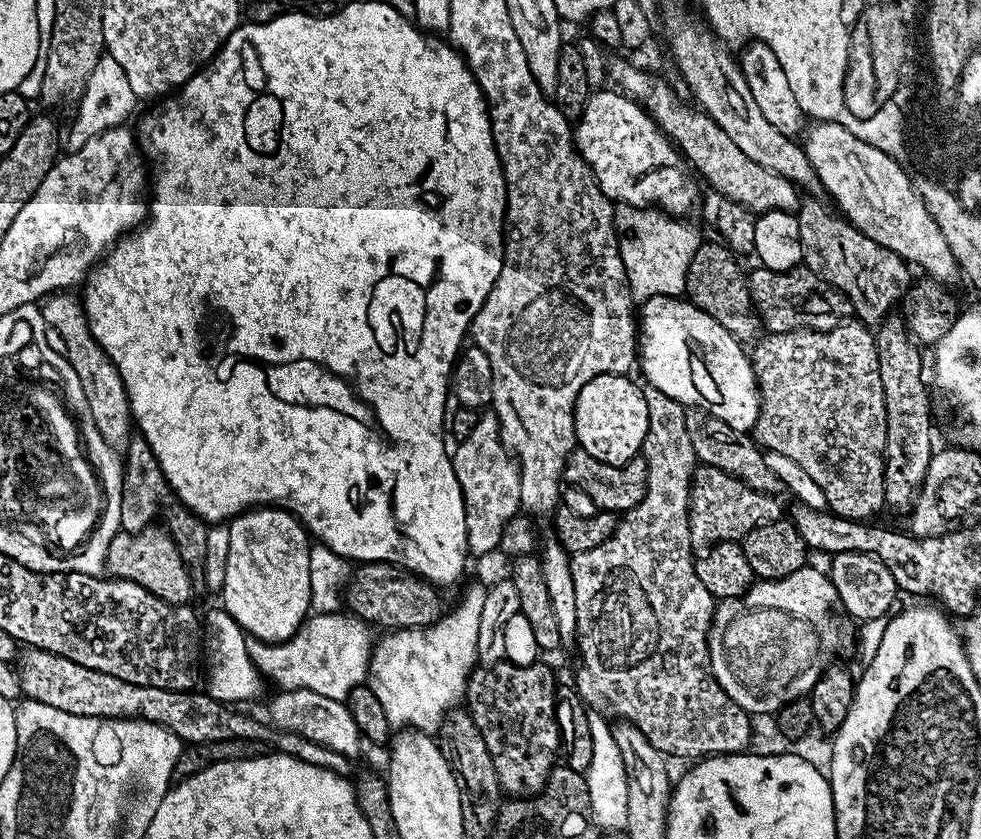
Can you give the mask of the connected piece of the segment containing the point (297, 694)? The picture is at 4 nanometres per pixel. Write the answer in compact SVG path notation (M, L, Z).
M280 690L275 694L277 696L268 704L267 719L272 727L281 732L302 734L302 738L310 738L310 742L318 742L338 754L356 758L362 737L358 726L354 726L354 718L345 701L314 694L314 690Z

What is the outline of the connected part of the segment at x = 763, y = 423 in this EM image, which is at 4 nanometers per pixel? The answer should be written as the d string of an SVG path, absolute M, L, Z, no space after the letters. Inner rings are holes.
M849 318L844 323L832 328L828 332L813 332L810 328L795 328L792 332L768 332L761 335L755 341L751 349L750 359L752 369L756 375L756 387L760 390L760 413L756 419L754 429L754 439L761 448L769 452L786 454L814 482L818 482L822 494L826 494L828 508L838 516L844 516L847 520L863 520L872 518L879 508L885 507L884 502L884 451L886 450L886 398L882 390L882 374L878 374L878 350L876 349L876 337L873 329L869 325L856 318Z

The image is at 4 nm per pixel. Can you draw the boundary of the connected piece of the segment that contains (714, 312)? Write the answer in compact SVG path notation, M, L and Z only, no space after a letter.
M702 242L698 250L694 250L694 258L690 258L690 270L686 270L686 286L684 292L687 299L698 305L714 322L718 322L735 340L752 342L757 339L758 317L752 306L748 277L745 269L740 269L737 253L727 244Z

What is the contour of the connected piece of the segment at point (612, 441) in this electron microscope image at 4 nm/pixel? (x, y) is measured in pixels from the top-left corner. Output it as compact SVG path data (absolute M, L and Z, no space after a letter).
M605 374L594 377L576 399L574 426L576 427L576 443L586 450L590 458L598 458L598 462L606 462L610 466L625 464L641 455L648 429L648 411L644 388L628 380L624 374Z

